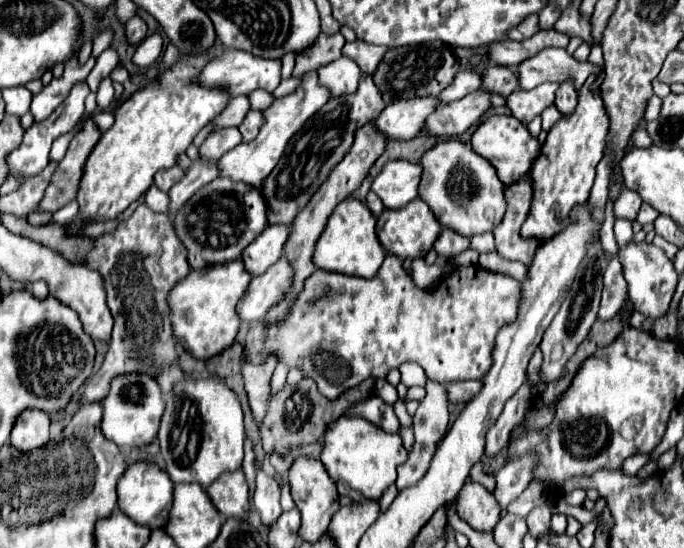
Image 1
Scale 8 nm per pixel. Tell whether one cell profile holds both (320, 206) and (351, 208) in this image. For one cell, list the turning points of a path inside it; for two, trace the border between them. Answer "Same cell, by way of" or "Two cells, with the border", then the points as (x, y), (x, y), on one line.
Two cells, with the border (316, 269), (315, 263), (312, 261), (313, 252), (315, 251), (315, 244), (319, 236), (327, 225), (329, 216), (333, 213), (337, 204), (355, 195)

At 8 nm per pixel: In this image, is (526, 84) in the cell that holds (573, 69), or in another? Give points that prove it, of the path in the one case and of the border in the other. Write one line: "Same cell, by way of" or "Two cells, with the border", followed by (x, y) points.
Same cell, by way of (549, 72)

